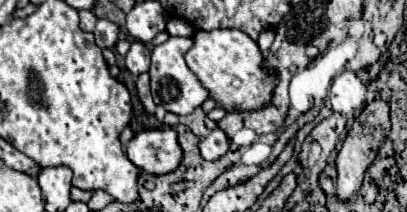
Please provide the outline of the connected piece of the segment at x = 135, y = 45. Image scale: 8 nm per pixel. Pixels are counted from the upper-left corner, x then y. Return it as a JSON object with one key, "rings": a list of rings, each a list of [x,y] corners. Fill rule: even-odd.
{"rings":[[[133,41],[129,53],[125,55],[125,63],[127,63],[127,69],[131,71],[131,75],[137,77],[139,73],[149,69],[149,49],[141,41]]]}

